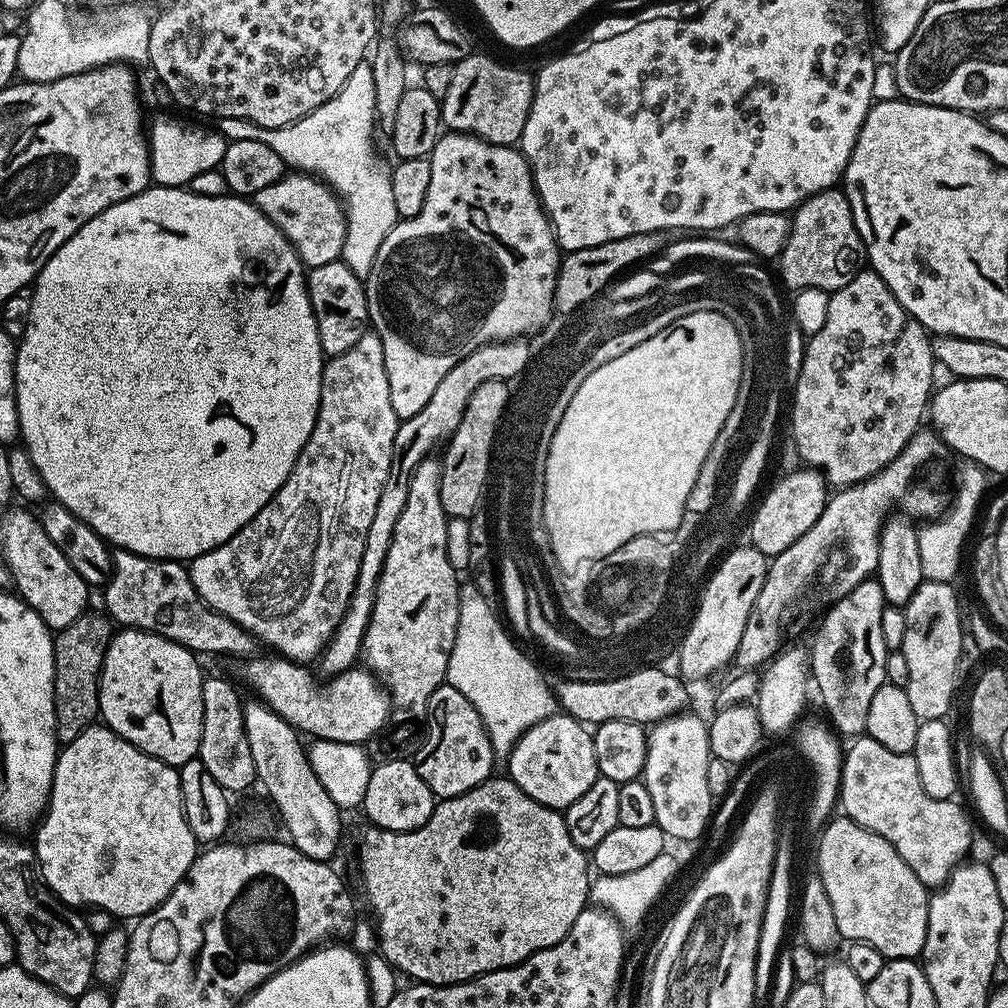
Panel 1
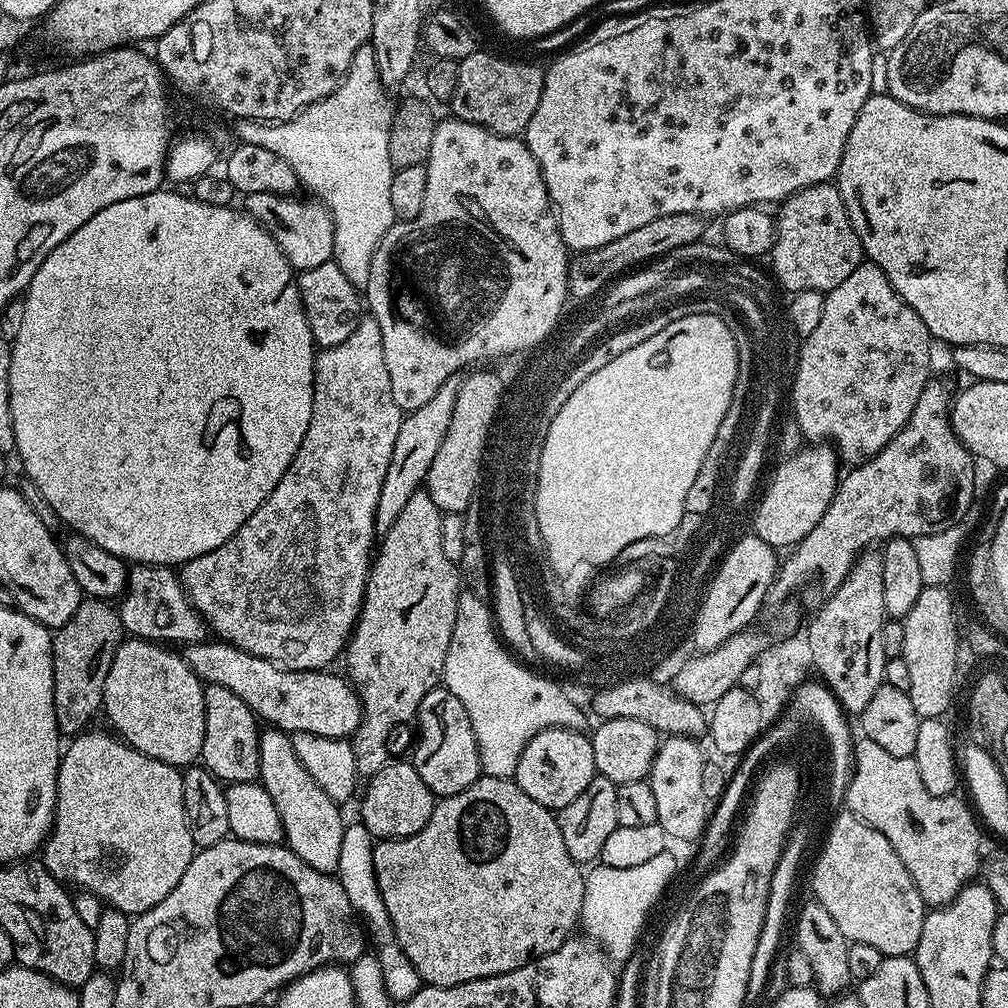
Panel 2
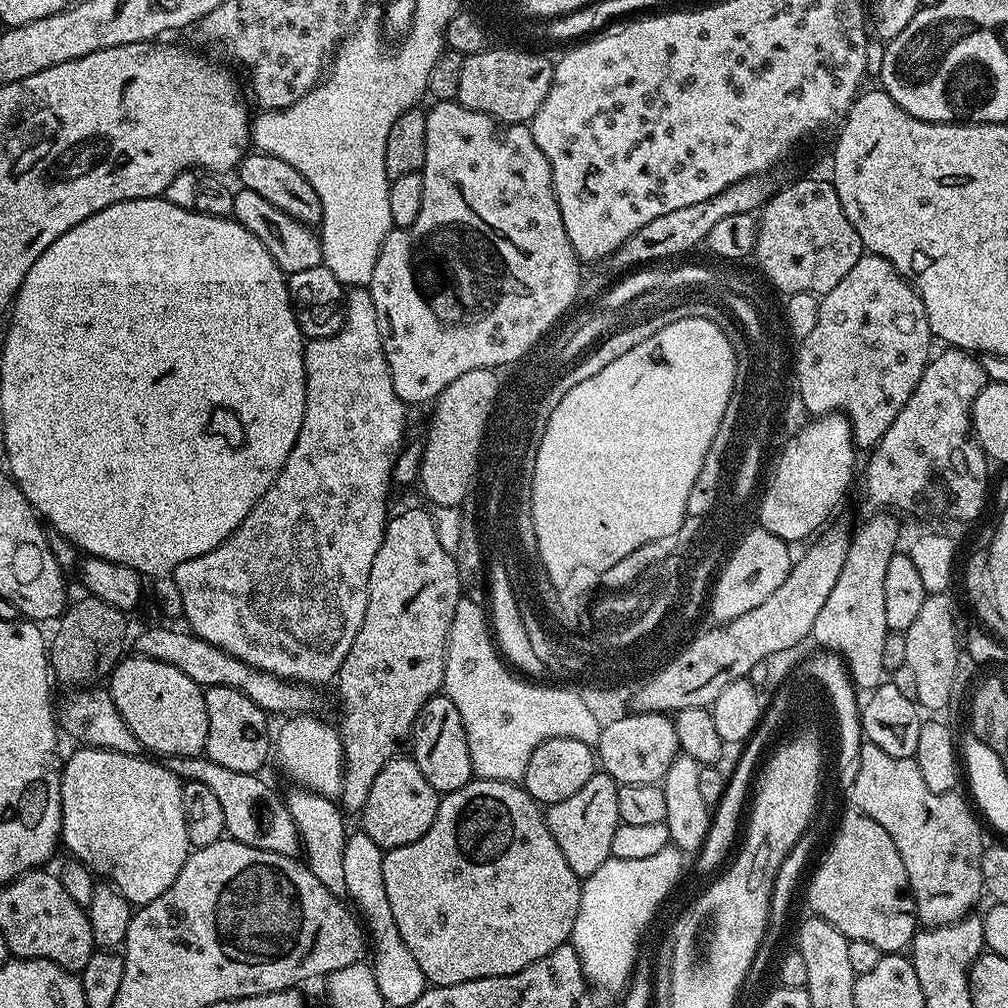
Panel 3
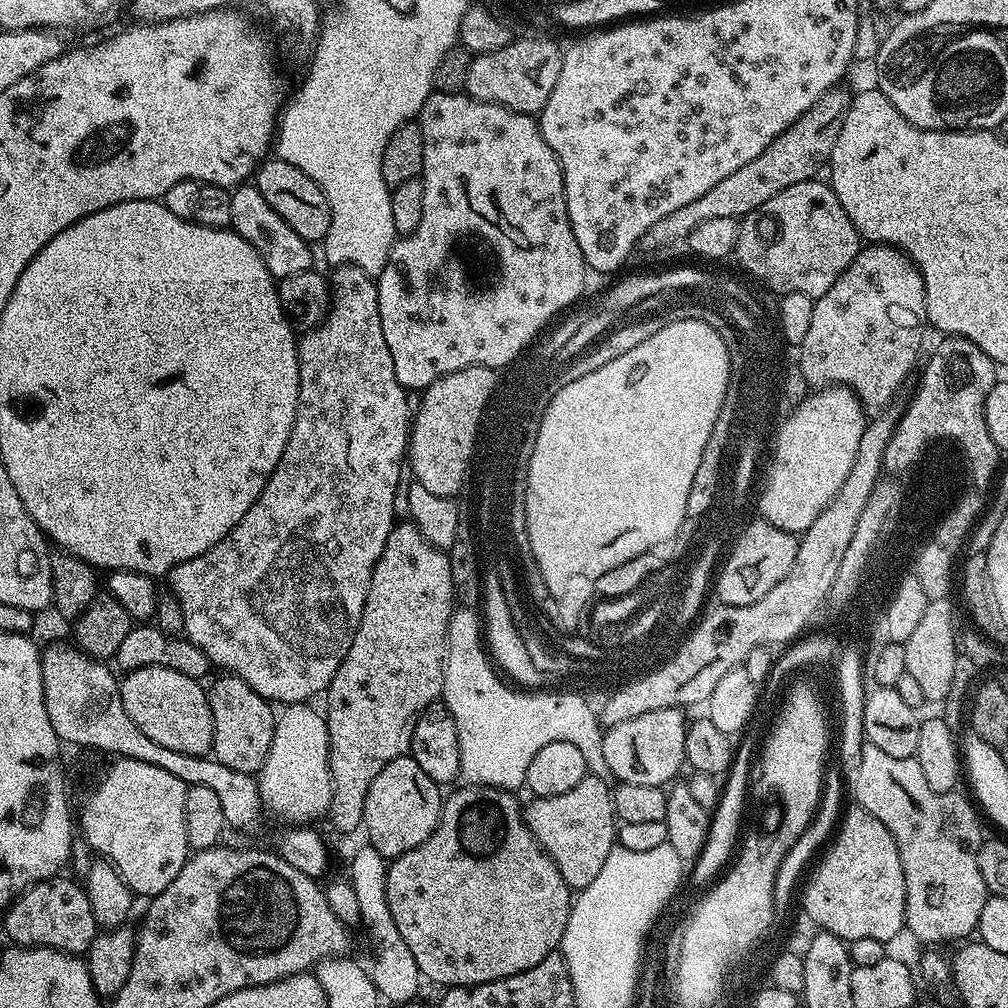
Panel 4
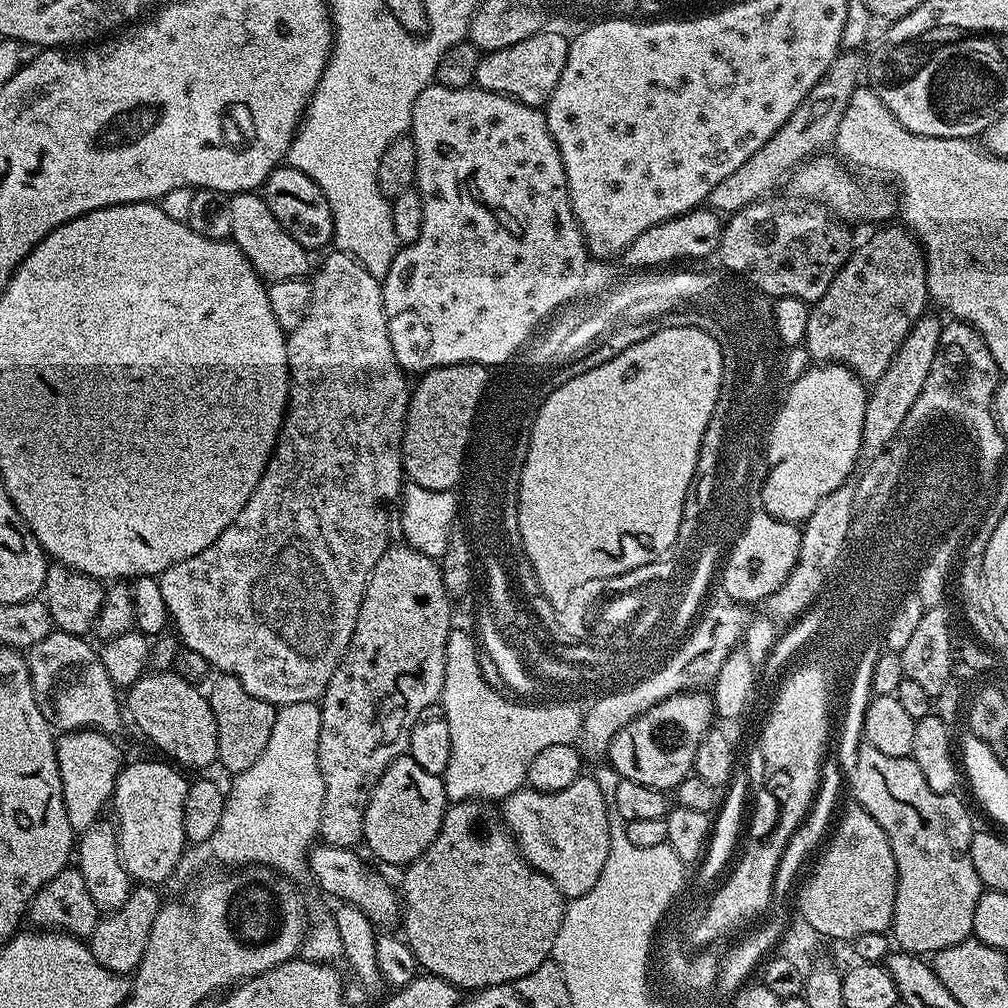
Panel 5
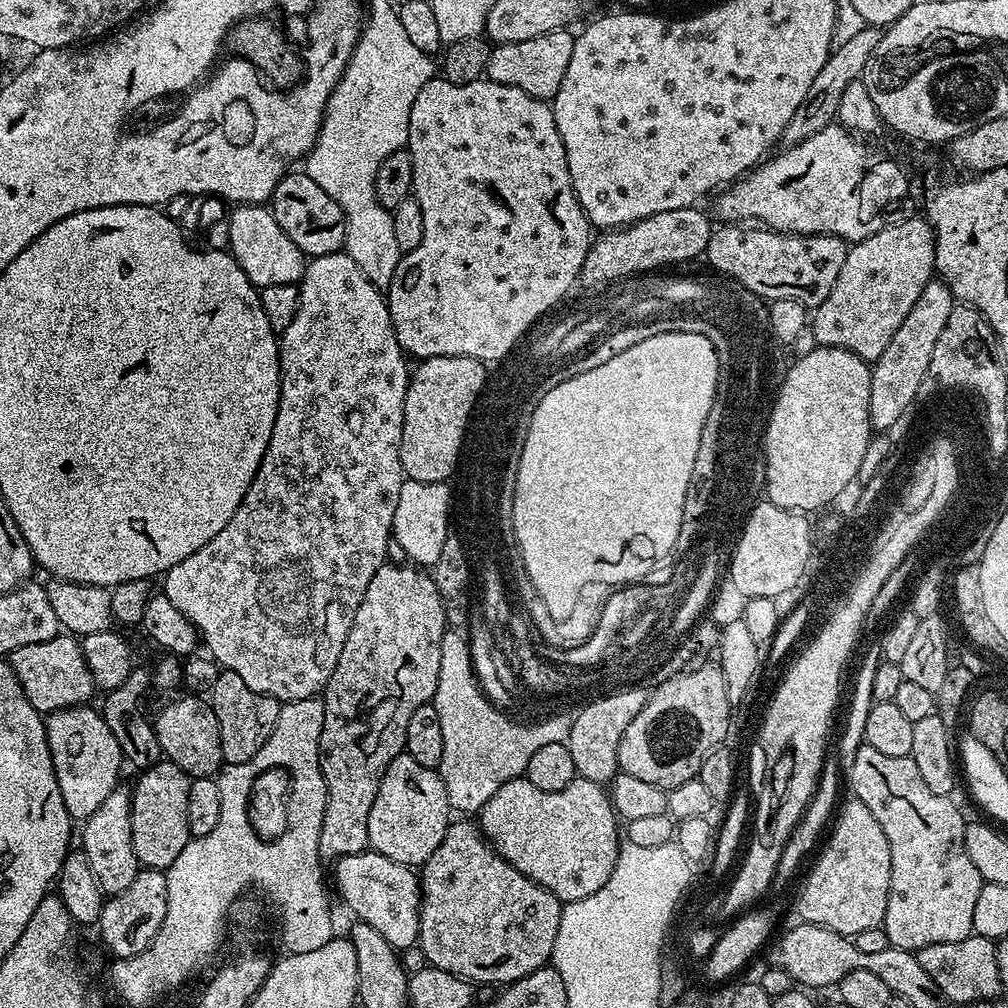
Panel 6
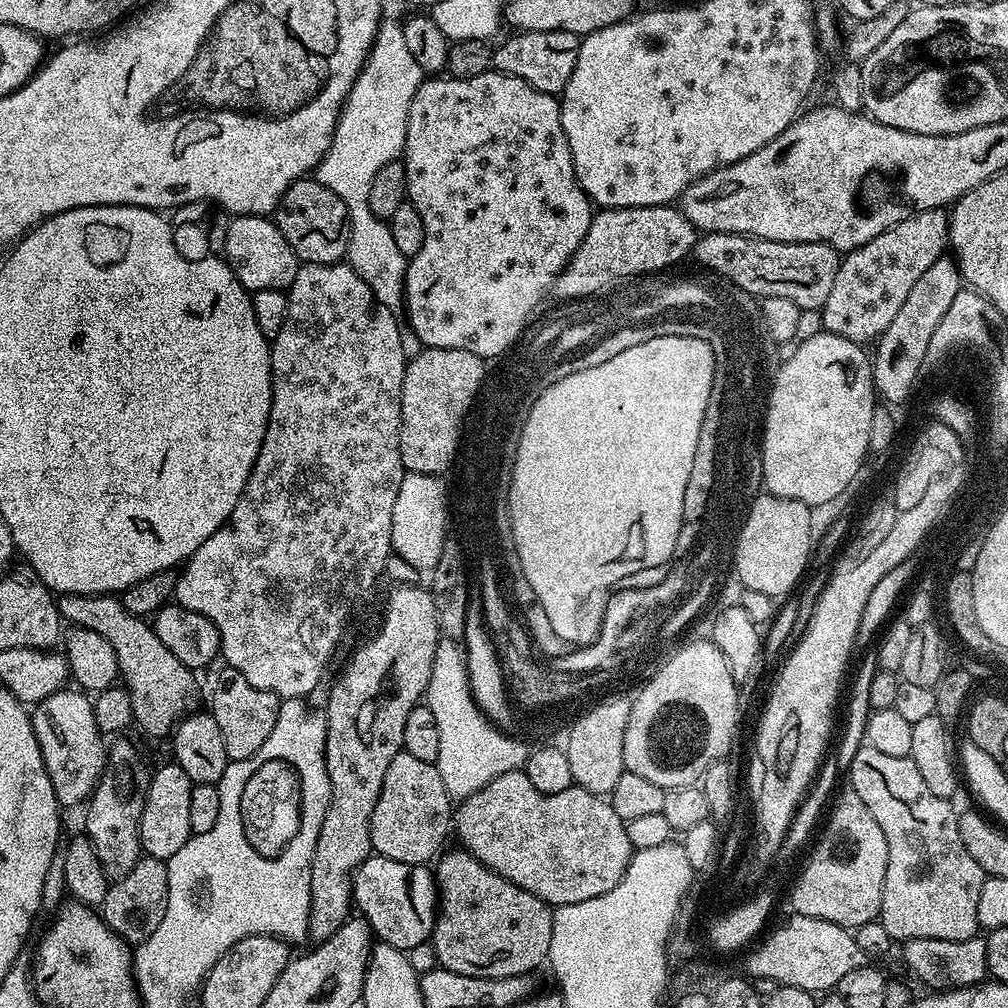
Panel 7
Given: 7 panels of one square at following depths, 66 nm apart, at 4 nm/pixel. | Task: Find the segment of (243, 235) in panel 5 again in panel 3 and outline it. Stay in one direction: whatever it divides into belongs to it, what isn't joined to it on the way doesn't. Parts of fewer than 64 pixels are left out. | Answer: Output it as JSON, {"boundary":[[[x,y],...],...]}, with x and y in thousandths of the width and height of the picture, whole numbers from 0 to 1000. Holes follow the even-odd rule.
{"boundary":[[[239,186],[232,196],[230,214],[237,222],[244,224],[244,228],[248,228],[248,232],[252,232],[252,236],[264,244],[264,248],[268,248],[268,256],[276,260],[283,272],[308,268],[319,261],[316,233],[307,223],[288,216],[288,212],[276,208],[276,204],[264,200],[260,192],[252,192],[252,188]]]}

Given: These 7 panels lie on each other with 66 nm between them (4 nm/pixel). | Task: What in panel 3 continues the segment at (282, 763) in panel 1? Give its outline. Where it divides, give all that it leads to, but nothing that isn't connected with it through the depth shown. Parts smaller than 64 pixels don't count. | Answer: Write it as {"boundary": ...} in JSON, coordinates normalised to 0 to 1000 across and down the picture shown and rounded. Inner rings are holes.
{"boundary":[[[297,783],[284,790],[284,797],[288,806],[288,812],[292,813],[292,819],[298,828],[298,840],[301,852],[306,862],[327,883],[327,887],[340,890],[343,885],[342,866],[339,863],[340,839],[343,830],[341,823],[342,807],[333,794],[324,794],[313,786],[305,783]]]}

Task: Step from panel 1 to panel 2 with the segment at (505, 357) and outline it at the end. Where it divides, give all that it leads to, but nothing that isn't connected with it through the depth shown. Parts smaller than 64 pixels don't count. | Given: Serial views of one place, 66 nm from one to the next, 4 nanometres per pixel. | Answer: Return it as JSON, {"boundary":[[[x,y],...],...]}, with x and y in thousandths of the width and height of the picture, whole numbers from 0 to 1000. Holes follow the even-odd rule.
{"boundary":[[[446,376],[423,399],[423,403],[415,403],[415,407],[404,410],[395,423],[395,435],[391,435],[391,450],[387,450],[387,462],[383,462],[383,474],[379,474],[379,490],[375,490],[375,506],[373,507],[373,527],[380,530],[391,522],[395,510],[411,490],[422,483],[427,466],[427,458],[431,458],[431,450],[435,450],[435,442],[438,442],[438,435],[442,435],[442,427],[446,423],[446,415],[452,398],[454,381]]]}

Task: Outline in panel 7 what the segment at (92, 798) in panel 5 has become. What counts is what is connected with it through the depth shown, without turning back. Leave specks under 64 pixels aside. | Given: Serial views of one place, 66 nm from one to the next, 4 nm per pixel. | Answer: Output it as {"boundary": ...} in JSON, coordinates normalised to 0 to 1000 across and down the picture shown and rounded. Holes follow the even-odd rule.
{"boundary":[[[63,683],[35,699],[31,707],[35,731],[61,803],[75,802],[95,784],[105,765],[106,739],[95,718],[92,695],[78,684]]]}

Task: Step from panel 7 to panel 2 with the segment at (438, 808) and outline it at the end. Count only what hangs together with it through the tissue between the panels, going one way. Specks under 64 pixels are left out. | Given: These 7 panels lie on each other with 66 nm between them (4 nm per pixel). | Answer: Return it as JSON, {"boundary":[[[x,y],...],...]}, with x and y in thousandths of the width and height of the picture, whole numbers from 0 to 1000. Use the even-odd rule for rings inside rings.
{"boundary":[[[386,756],[364,775],[365,783],[361,786],[361,795],[357,798],[356,813],[367,828],[377,833],[394,833],[407,827],[415,827],[427,815],[431,801],[429,786],[415,772],[415,764],[407,756],[392,758]]]}

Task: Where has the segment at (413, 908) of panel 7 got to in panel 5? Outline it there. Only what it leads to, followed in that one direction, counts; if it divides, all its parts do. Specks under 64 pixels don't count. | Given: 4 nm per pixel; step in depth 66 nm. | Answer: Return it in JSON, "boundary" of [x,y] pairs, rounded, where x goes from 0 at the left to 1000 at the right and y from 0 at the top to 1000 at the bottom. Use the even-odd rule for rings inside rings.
{"boundary":[[[320,835],[314,836],[306,847],[306,865],[313,872],[313,877],[321,885],[326,885],[332,892],[355,899],[365,908],[370,918],[389,917],[398,912],[399,893],[394,882],[381,869],[376,869],[371,862],[356,849],[356,844],[348,841],[336,841]]]}

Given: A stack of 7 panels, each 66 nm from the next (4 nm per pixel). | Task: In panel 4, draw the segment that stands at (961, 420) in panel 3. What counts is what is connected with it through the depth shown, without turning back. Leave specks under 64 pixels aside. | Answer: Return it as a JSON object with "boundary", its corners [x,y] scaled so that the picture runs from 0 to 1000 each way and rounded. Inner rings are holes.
{"boundary":[[[937,333],[934,338],[917,365],[917,374],[914,375],[901,406],[892,410],[883,442],[879,442],[876,467],[879,469],[883,463],[896,463],[908,456],[914,444],[923,444],[928,433],[945,433],[959,445],[968,476],[976,479],[983,475],[980,469],[988,470],[990,466],[990,449],[982,429],[978,427],[976,415],[976,400],[990,379],[990,362],[958,335]]]}

